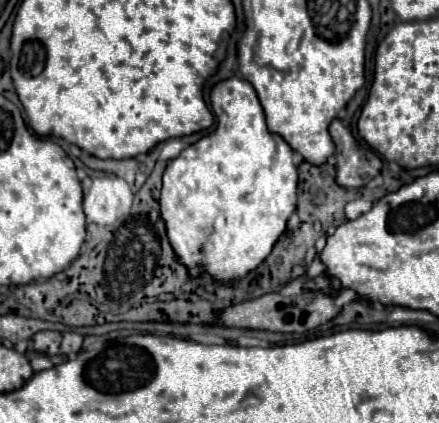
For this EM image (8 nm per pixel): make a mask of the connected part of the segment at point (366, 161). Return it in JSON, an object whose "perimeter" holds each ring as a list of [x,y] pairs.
{"perimeter":[[[335,119],[329,125],[329,133],[335,141],[335,157],[337,157],[337,183],[341,187],[363,187],[381,171],[383,163],[379,155],[375,155],[369,147],[361,147],[359,141],[351,135],[351,131]]]}

